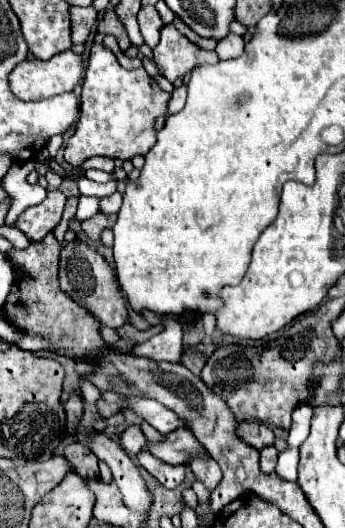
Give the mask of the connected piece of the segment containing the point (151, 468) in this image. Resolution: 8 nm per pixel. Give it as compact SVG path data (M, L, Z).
M139 452L137 454L139 464L155 476L165 488L177 488L185 478L185 466L171 466L159 458L155 458L151 452Z

